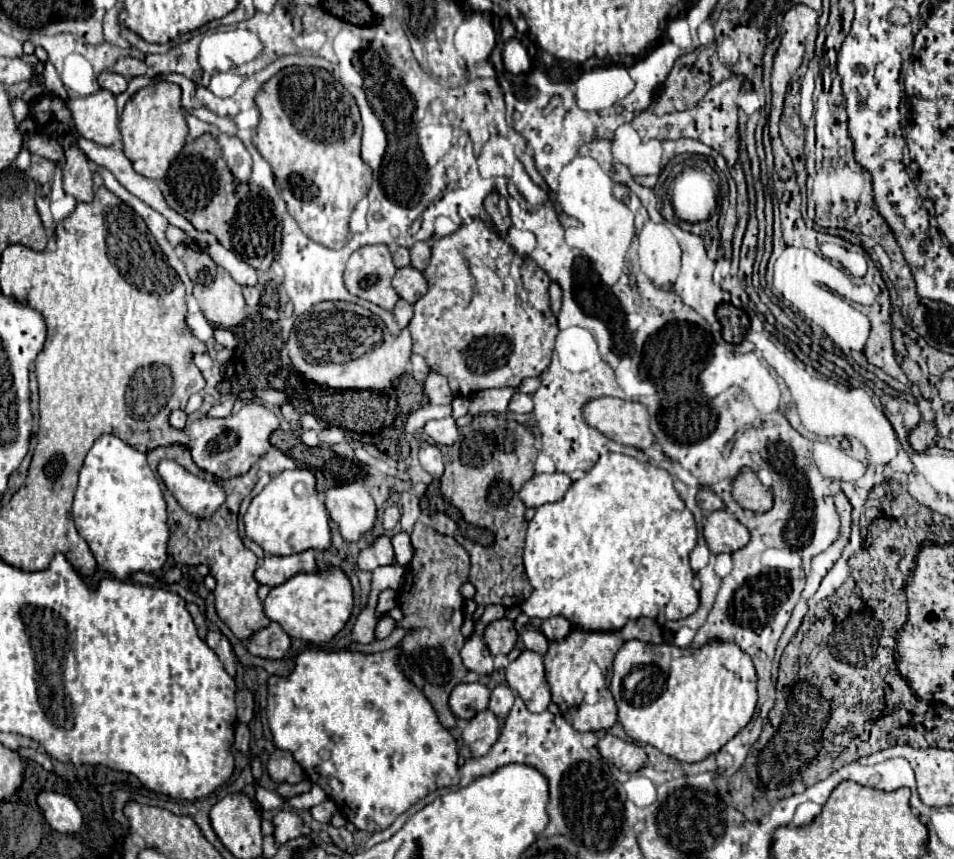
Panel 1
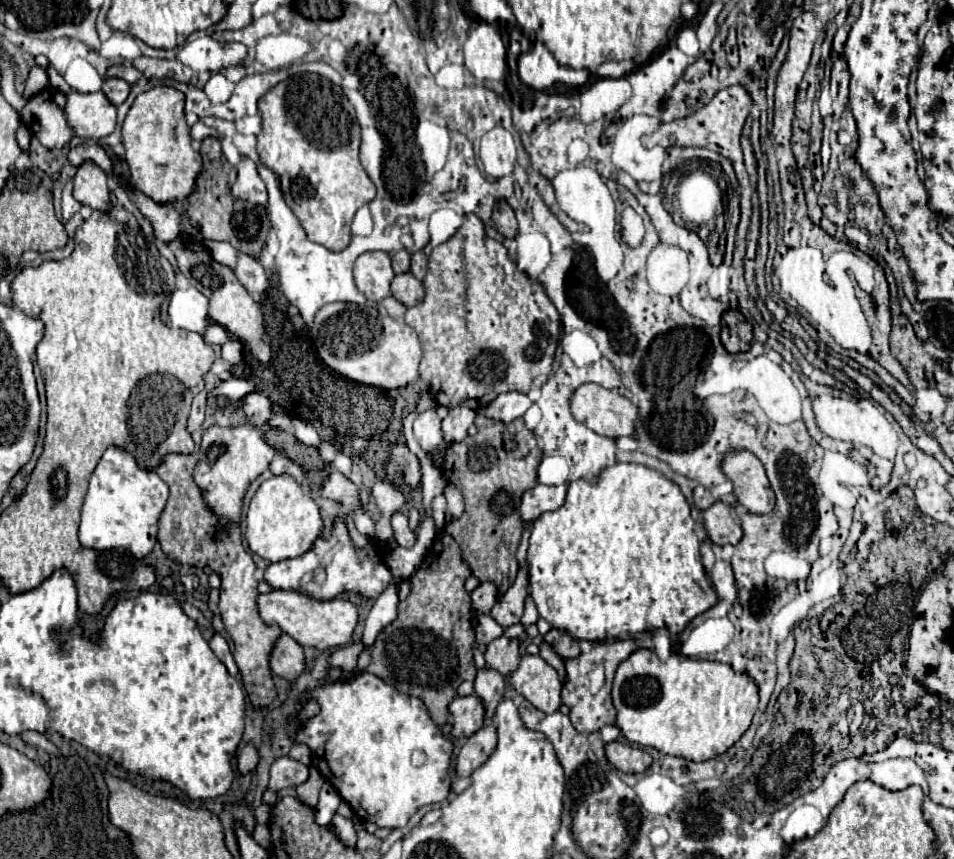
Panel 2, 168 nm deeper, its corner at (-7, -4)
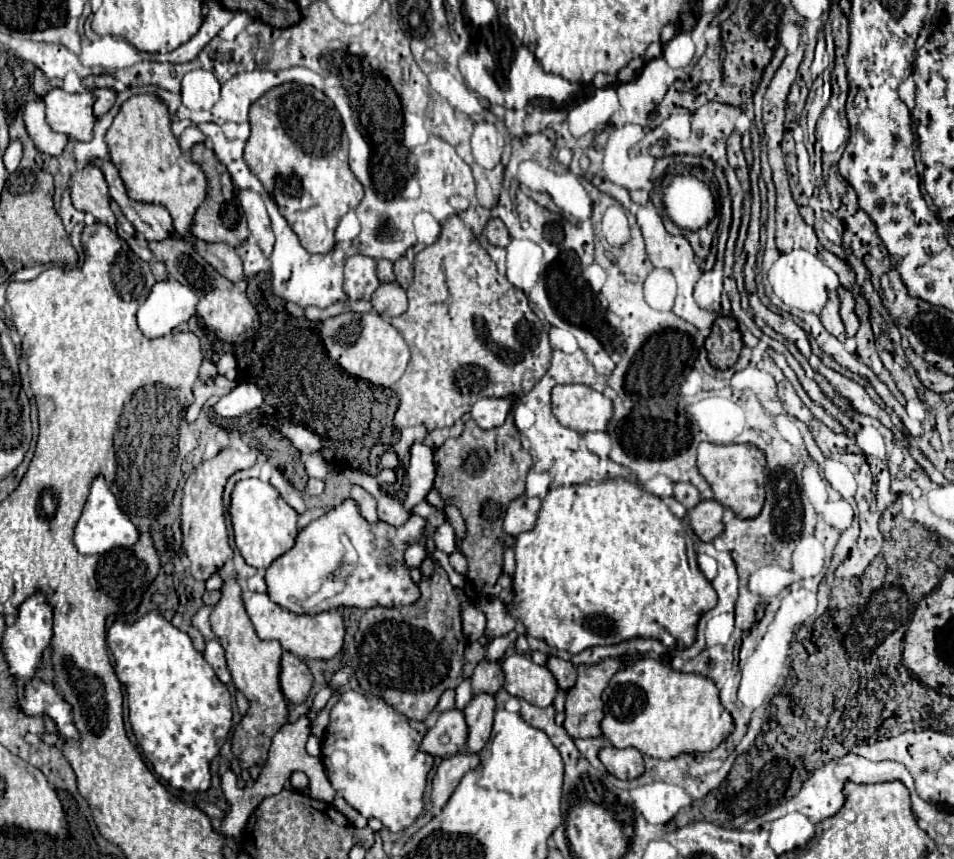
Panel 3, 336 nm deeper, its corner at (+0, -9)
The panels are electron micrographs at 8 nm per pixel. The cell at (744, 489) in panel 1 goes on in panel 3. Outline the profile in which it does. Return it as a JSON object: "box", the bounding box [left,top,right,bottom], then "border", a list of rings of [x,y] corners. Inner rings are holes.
{"box":[697,442,765,518],"border":[[[701,442],[697,446],[697,468],[699,474],[713,488],[715,500],[725,508],[731,508],[737,518],[759,516],[765,500],[765,454],[753,444],[711,444]]]}

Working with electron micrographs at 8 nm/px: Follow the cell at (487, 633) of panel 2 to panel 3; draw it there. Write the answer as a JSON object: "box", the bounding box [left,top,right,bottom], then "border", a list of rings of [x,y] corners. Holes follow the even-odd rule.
{"box":[455,678,472,710],"border":[[[471,678],[464,681],[455,689],[455,706],[457,709],[463,710],[472,698]]]}

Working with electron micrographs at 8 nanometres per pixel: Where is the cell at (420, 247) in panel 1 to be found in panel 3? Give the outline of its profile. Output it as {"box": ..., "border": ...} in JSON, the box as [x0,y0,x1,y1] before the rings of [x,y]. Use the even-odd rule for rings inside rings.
{"box":[393,258,413,288],"border":[[[399,258],[393,264],[393,272],[395,272],[395,282],[401,288],[409,288],[409,284],[413,282],[413,266],[411,266],[411,262],[407,258]]]}

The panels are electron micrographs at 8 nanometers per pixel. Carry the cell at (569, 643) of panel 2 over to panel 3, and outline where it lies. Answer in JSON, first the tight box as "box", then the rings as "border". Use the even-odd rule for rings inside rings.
{"box":[547,656,577,692],"border":[[[549,656],[547,668],[549,668],[551,674],[555,676],[557,686],[559,686],[563,692],[569,692],[569,688],[573,688],[575,680],[577,680],[577,672],[575,672],[575,666],[573,666],[571,662],[561,660],[561,658],[555,658],[555,656]]]}

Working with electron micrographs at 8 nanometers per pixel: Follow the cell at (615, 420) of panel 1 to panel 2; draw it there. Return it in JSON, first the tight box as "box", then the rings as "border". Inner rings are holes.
{"box":[572,383,640,439],"border":[[[594,383],[578,387],[572,395],[572,415],[582,425],[586,425],[588,429],[592,429],[594,433],[604,435],[604,437],[612,437],[612,439],[632,437],[638,413],[640,413],[638,407],[630,399],[626,399],[622,395],[616,395],[616,393],[612,393],[612,391],[608,391],[600,385],[594,385]]]}

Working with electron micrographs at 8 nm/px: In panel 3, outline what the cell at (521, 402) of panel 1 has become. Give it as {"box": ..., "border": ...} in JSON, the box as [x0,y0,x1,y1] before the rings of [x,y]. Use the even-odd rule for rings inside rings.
{"box":[471,398,517,430],"border":[[[481,398],[477,404],[473,404],[471,418],[485,430],[497,428],[505,422],[507,412],[515,406],[517,402],[509,402],[507,398]]]}

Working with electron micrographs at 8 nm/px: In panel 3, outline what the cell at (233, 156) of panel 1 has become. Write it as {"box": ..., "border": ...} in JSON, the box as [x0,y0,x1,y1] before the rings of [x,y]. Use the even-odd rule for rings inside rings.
{"box":[239,190,273,258],"border":[[[241,190],[239,202],[245,210],[251,236],[259,242],[261,252],[269,258],[271,250],[273,250],[273,230],[271,230],[269,216],[267,216],[267,210],[265,210],[261,196],[257,192],[251,192],[251,190]]]}

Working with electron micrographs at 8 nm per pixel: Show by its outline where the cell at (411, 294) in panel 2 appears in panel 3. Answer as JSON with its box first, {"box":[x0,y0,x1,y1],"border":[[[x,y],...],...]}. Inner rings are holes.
{"box":[371,282,407,318],"border":[[[397,282],[381,284],[377,288],[377,292],[373,292],[371,306],[379,316],[393,318],[393,316],[399,316],[407,310],[407,294]]]}

